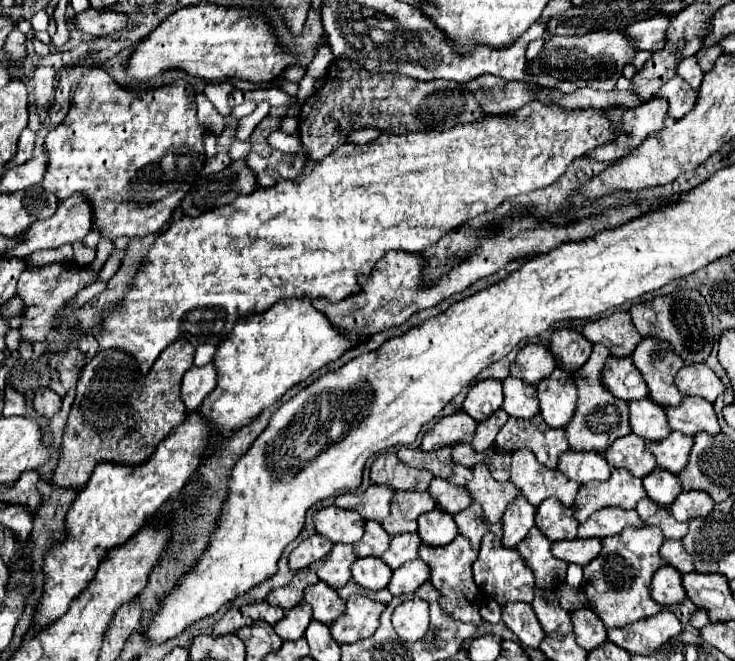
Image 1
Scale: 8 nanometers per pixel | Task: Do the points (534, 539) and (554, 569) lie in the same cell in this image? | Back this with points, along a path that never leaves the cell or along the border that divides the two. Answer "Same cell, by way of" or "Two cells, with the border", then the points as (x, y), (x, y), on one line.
Same cell, by way of (543, 567)

